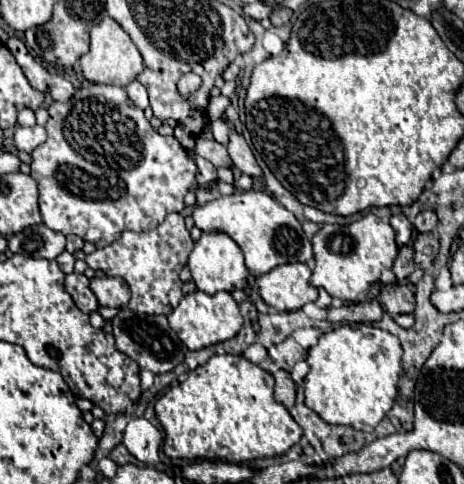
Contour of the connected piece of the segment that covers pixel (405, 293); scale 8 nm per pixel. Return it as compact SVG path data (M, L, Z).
M379 283L379 301L389 315L413 313L415 309L413 291L401 283Z

